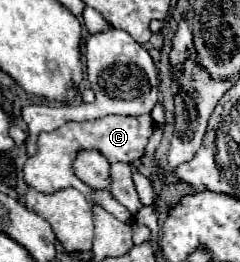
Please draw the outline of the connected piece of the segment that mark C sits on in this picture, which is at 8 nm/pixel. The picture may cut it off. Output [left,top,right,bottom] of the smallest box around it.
[24,115,154,223]

